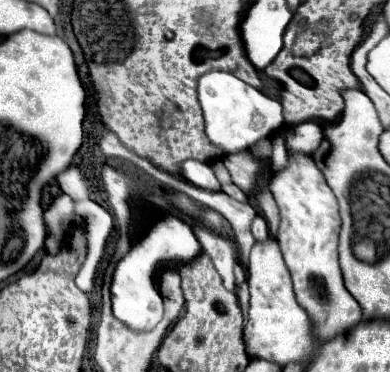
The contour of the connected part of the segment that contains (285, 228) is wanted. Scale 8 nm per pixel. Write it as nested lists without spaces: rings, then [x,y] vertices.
[[[288,152],[288,166],[272,174],[270,192],[280,208],[280,228],[276,240],[292,274],[296,298],[300,306],[308,310],[316,336],[320,340],[328,340],[336,334],[348,332],[362,320],[362,310],[358,302],[350,298],[338,266],[338,232],[342,220],[334,192],[326,184],[326,178],[312,156],[302,152]]]

